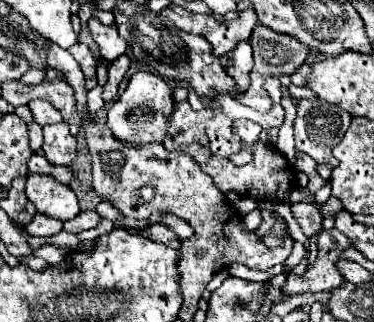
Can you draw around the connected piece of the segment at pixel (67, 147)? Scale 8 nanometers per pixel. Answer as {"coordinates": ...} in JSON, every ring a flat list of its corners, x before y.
{"coordinates":[[65,121,43,127,43,153,53,165,71,165,77,157,77,141]]}

